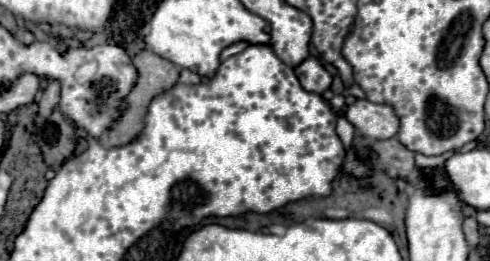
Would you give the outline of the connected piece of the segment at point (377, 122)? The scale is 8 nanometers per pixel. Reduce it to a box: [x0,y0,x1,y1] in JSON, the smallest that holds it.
[346,99,398,139]

